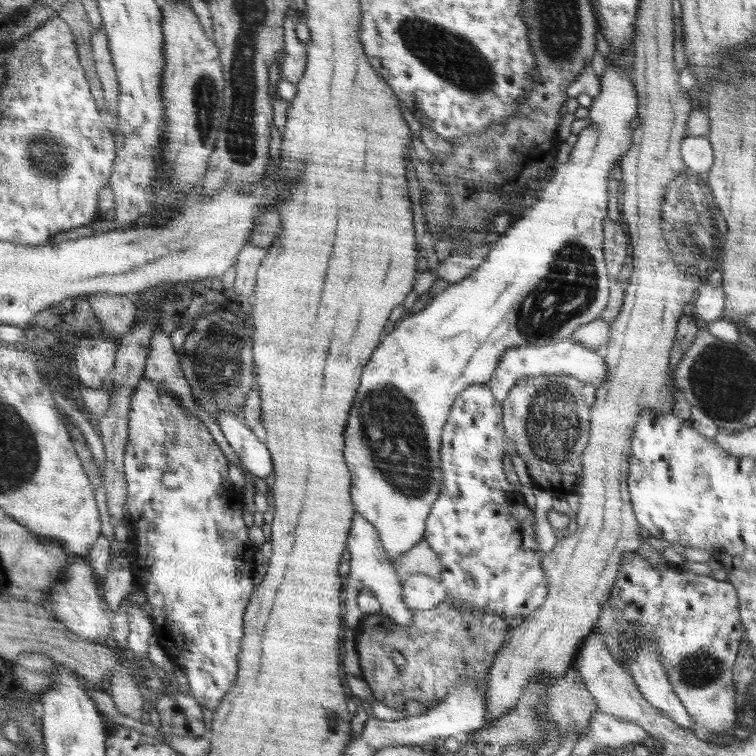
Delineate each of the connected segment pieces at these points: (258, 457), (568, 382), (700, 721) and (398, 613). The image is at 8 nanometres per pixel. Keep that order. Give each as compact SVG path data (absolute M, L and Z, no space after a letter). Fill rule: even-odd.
M231 412L218 413L217 416L220 430L241 463L256 477L265 479L272 474L274 465L267 444L258 440L240 416Z
M541 375L525 377L504 401L504 422L511 444L516 446L520 458L528 460L526 468L534 487L551 492L554 497L570 495L576 472L583 470L582 452L588 442L594 409L595 387L568 375Z
M626 553L611 590L611 597L603 605L596 632L602 636L604 644L609 646L611 653L622 666L627 661L627 653L620 647L623 636L636 647L643 644L653 645L659 651L659 658L675 695L694 720L696 727L707 728L716 733L732 731L736 717L735 708L738 706L734 666L741 646L742 623L736 589L731 583L720 582L710 575L676 572L672 568L652 568L652 564L643 555Z
M355 513L353 524L348 537L348 559L350 562L350 574L344 584L344 598L350 603L347 626L355 627L358 618L358 610L354 605L360 591L367 591L380 603L380 613L388 619L392 619L396 624L408 626L413 623L413 611L410 607L402 603L402 588L396 567L392 565L391 559L384 550L379 531L363 515Z

